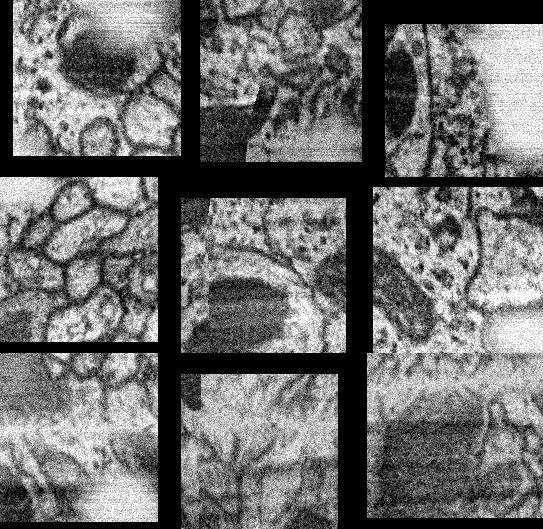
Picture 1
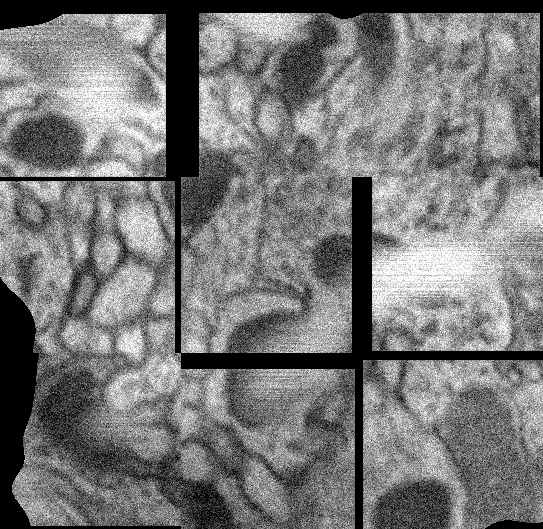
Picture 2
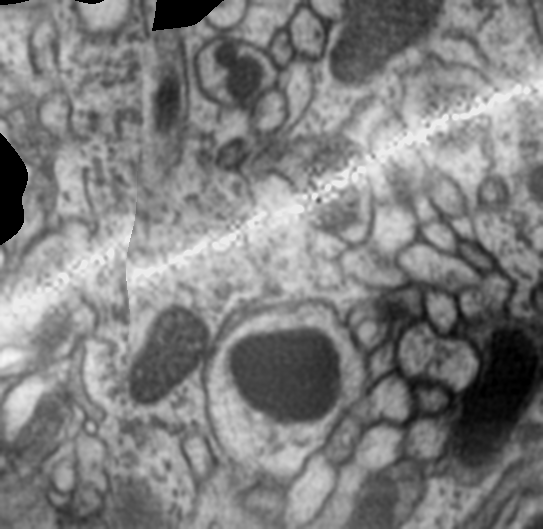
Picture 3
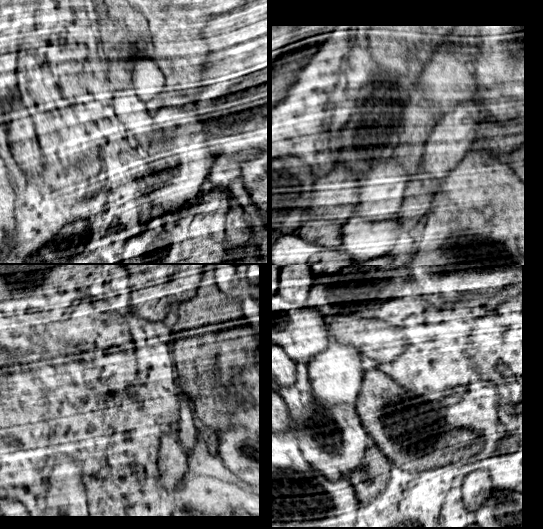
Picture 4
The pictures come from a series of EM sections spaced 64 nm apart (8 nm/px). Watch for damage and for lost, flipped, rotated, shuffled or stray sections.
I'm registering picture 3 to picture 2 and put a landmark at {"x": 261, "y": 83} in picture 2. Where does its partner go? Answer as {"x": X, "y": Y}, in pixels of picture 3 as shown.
{"x": 278, "y": 81}

